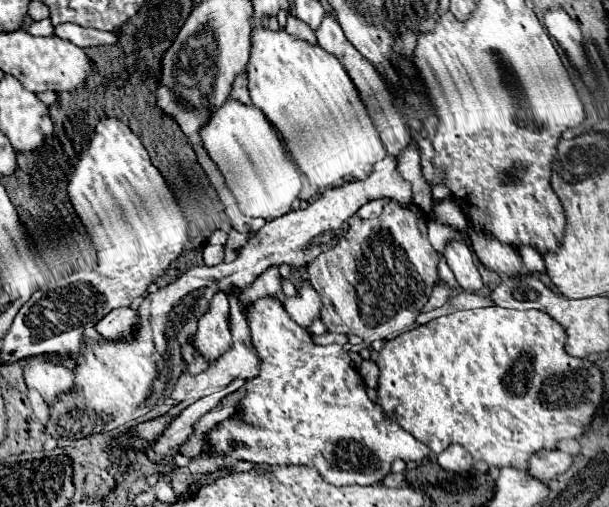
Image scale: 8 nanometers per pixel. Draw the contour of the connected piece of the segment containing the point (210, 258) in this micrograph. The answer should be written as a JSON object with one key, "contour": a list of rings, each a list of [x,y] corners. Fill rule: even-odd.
{"contour":[[[207,243],[202,252],[203,261],[207,266],[215,266],[223,261],[223,245],[211,245]]]}

